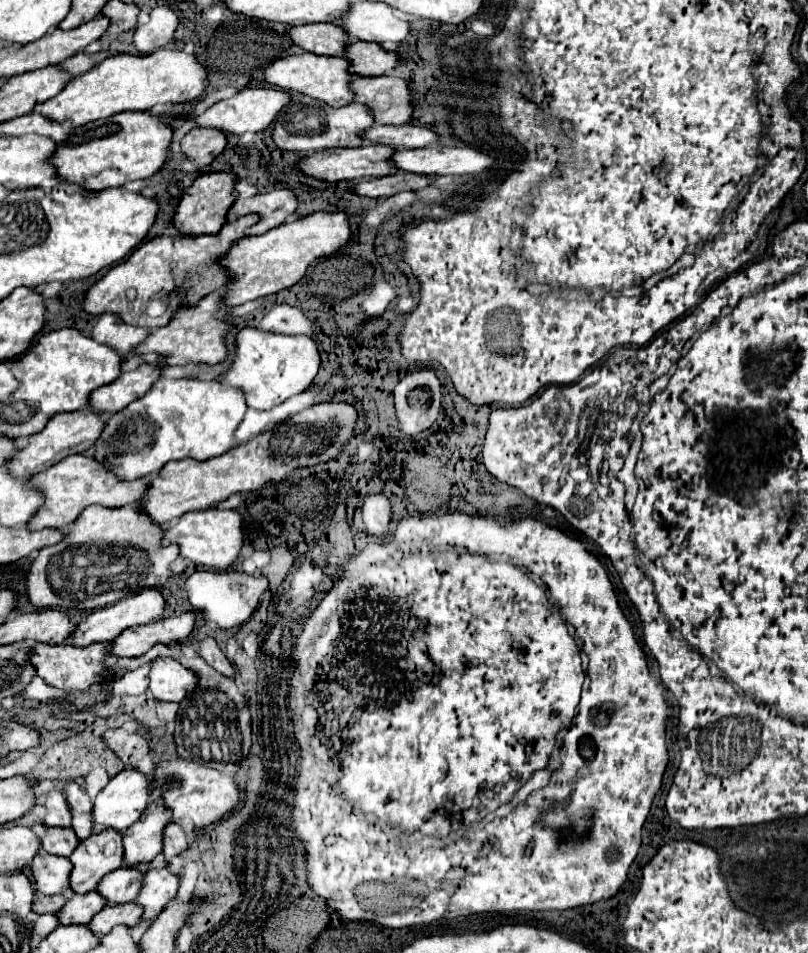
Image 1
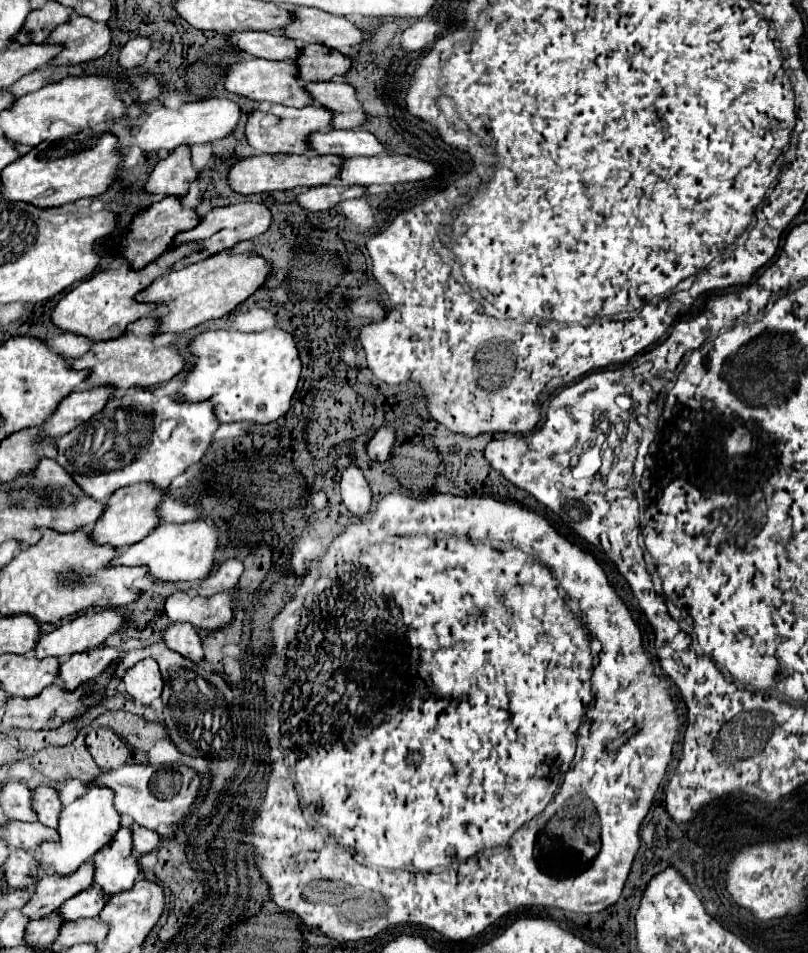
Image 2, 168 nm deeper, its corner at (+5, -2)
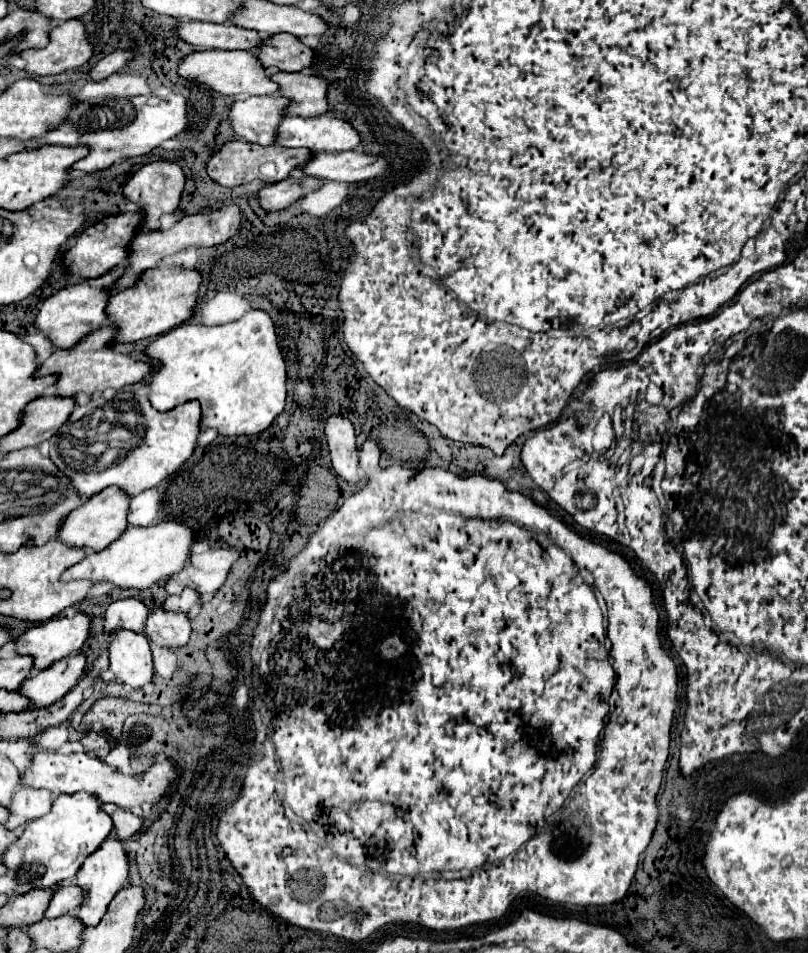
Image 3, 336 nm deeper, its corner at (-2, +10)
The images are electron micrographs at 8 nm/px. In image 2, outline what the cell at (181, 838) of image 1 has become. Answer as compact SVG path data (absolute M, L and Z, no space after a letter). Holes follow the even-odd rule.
M132 824L130 828L132 828L132 850L136 856L152 852L160 846L160 836L154 830L142 828L138 824Z

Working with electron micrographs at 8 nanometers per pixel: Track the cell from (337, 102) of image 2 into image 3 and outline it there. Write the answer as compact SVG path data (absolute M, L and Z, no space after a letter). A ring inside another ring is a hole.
M273 72L273 74L271 74L271 80L275 80L275 82L281 84L283 96L287 96L289 100L295 100L295 108L291 108L291 112L287 112L287 114L293 114L293 116L321 116L321 114L331 112L331 106L327 104L327 90L329 90L329 84L325 82L323 76L303 74L303 72Z

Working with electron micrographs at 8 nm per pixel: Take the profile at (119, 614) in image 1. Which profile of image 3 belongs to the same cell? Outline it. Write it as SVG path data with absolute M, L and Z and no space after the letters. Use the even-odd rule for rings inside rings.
M77 612L73 618L51 618L29 628L17 638L17 652L35 656L35 668L43 670L49 664L75 654L91 634L91 616Z

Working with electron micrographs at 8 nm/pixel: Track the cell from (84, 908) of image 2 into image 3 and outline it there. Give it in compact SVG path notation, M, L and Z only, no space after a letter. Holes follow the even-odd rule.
M77 884L61 886L51 898L49 908L45 912L45 918L57 918L57 916L63 916L63 914L75 914L75 910L81 908L83 900L85 900L83 890L77 888Z

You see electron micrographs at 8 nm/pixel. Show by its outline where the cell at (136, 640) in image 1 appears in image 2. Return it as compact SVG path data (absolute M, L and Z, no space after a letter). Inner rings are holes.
M110 646L90 648L82 654L74 654L60 662L58 682L60 686L64 686L64 690L72 692L78 686L94 680L98 674L102 674L104 668L108 668L110 662L116 660L118 656L120 656L120 650L114 650Z

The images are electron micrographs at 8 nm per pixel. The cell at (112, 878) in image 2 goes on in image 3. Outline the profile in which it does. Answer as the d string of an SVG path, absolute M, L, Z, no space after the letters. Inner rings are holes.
M105 838L105 842L93 854L87 856L87 860L83 862L83 866L77 872L77 884L85 890L85 902L79 908L77 916L87 926L99 924L99 920L103 918L109 902L127 884L127 880L129 880L129 856L123 848L123 842L119 838Z

